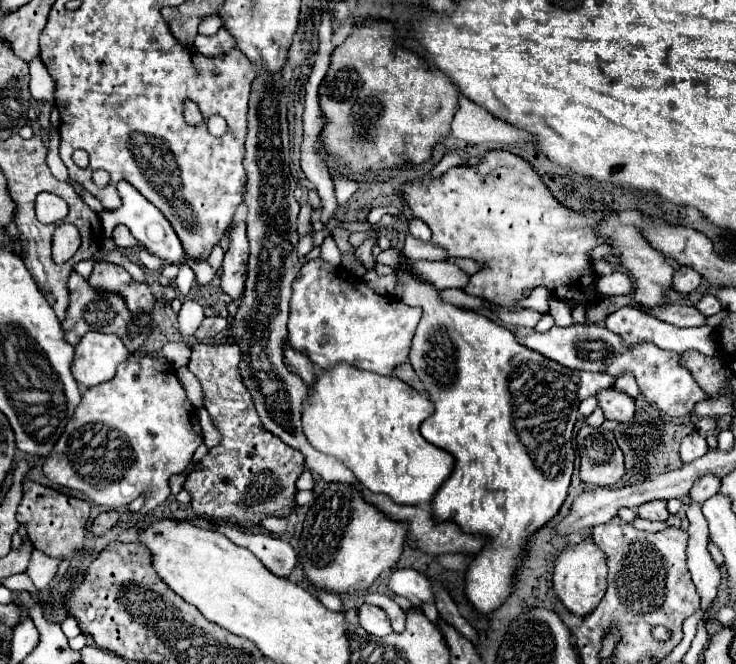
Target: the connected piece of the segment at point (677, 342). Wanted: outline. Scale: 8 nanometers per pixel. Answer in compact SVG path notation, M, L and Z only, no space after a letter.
M625 306L617 312L613 312L607 320L605 320L605 326L619 334L625 344L631 344L631 346L637 346L637 344L645 344L645 342L651 342L655 344L657 348L661 350L673 350L677 354L683 354L687 350L697 350L701 354L707 354L707 356L717 356L717 342L715 342L715 330L711 326L699 326L699 328L677 328L677 326L671 326L671 324L665 324L661 320L655 320L653 316L649 316L647 312L643 312L641 308L635 308L635 306Z

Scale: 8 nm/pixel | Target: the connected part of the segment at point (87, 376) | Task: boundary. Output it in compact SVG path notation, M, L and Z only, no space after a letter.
M87 332L75 346L73 376L81 386L97 386L115 376L117 364L125 362L127 348L115 334Z

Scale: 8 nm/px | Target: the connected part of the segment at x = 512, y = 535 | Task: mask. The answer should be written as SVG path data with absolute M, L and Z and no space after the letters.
M399 266L397 272L397 286L395 286L395 298L409 304L409 306L419 306L423 310L423 320L419 322L419 328L415 332L415 338L413 338L413 346L411 346L411 354L409 354L409 362L413 364L417 376L421 378L421 382L425 384L429 396L431 396L431 402L435 404L435 414L431 418L427 418L423 424L421 424L421 436L431 442L433 446L441 446L441 450L453 454L455 458L455 468L451 472L451 476L441 484L441 488L435 492L433 500L431 500L431 508L433 508L433 518L435 522L455 522L465 534L479 534L483 540L485 540L485 546L471 558L469 566L467 566L467 572L465 572L465 594L469 598L469 602L475 606L477 612L481 614L489 614L493 610L497 610L517 588L515 580L517 580L517 570L521 568L523 564L523 556L527 552L527 546L529 546L529 538L541 530L561 508L561 504L565 502L565 496L567 496L567 488L569 488L569 482L571 482L571 472L573 472L573 460L575 460L575 454L573 454L573 444L571 444L571 434L573 434L573 426L575 426L575 420L577 420L577 406L581 400L589 398L589 396L595 396L601 388L609 388L615 384L615 378L605 374L605 372L577 372L577 370L569 370L557 362L551 362L547 360L545 356L539 356L537 352L521 346L517 342L517 336L509 330L509 328L503 328L499 324L495 324L493 320L489 320L487 316L483 314L477 314L473 310L465 310L465 308L459 308L459 306L453 306L449 302L445 302L439 294L439 290L421 280L409 266Z

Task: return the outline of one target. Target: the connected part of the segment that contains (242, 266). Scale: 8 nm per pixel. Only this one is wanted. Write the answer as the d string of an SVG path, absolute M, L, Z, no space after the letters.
M235 224L229 230L229 250L225 252L221 268L221 288L231 296L233 302L239 302L245 292L245 272L249 258L249 242L245 236L245 224Z

